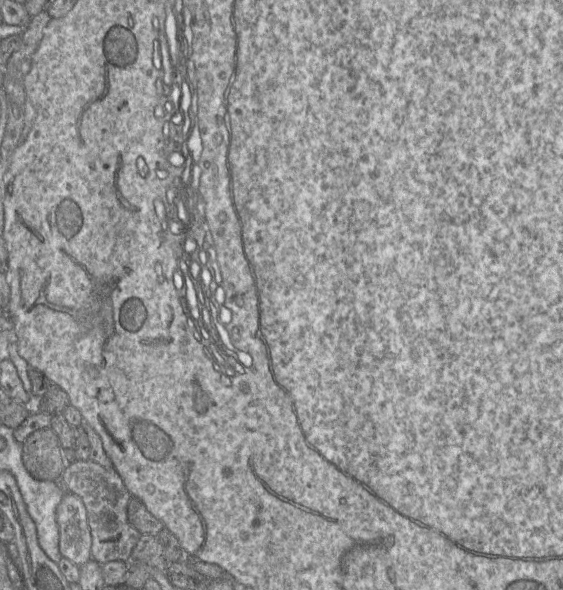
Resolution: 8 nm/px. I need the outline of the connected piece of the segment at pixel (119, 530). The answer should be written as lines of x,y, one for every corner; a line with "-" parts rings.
75,460
68,464
59,483
67,491
78,495
86,508
92,537
91,556
99,564
110,561
129,561
141,533
128,521
127,506
131,494
114,468
104,468
92,460

